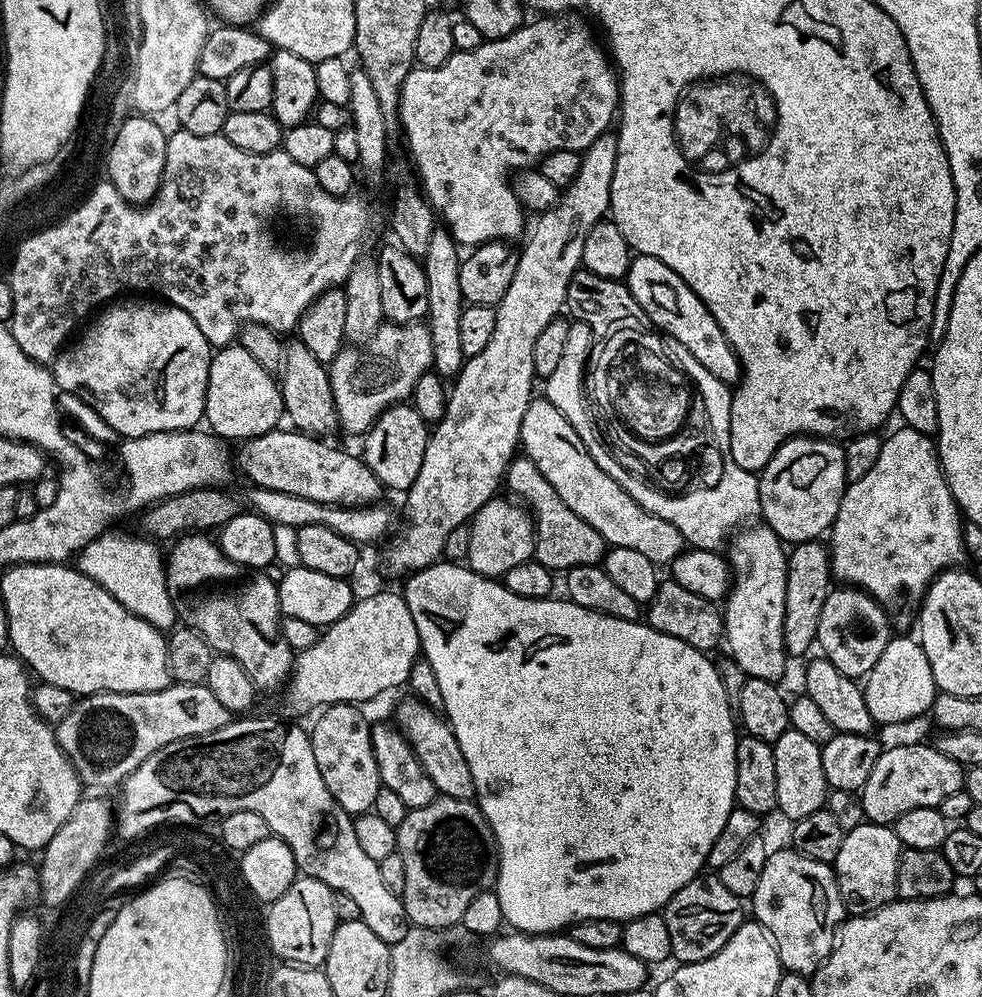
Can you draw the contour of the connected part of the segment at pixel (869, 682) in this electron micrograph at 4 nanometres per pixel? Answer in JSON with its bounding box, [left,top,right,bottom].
[863,636,938,725]

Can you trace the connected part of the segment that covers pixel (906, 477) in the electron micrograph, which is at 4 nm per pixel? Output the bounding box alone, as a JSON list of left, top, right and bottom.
[830,427,966,625]

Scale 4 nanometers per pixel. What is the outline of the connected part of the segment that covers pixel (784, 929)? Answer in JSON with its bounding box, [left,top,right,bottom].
[750,846,846,977]

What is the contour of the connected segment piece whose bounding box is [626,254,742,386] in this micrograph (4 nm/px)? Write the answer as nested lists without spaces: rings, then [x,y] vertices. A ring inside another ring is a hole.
[[[633,255],[626,285],[634,301],[646,312],[653,325],[661,328],[664,336],[678,338],[678,342],[682,342],[682,346],[686,346],[686,350],[690,350],[690,354],[694,354],[694,358],[698,358],[698,362],[702,362],[702,366],[706,366],[706,370],[722,383],[729,386],[740,383],[740,359],[734,354],[726,334],[722,334],[722,326],[714,322],[714,314],[706,310],[702,298],[698,298],[698,294],[694,294],[694,290],[690,290],[690,286],[666,266],[666,262],[658,262],[653,256]]]

